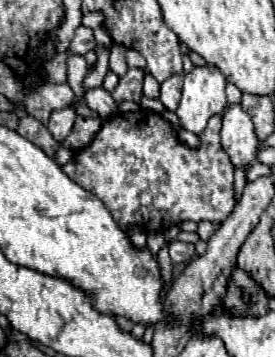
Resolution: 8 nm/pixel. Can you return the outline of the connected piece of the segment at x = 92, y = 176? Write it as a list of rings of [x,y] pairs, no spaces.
[[[137,109],[129,113],[117,113],[103,123],[99,133],[85,149],[75,151],[75,157],[67,165],[63,165],[63,171],[83,189],[97,195],[125,233],[129,227],[139,227],[145,233],[151,231],[161,233],[167,229],[167,225],[179,225],[183,221],[199,223],[203,219],[221,225],[235,207],[235,195],[233,195],[233,165],[229,161],[229,155],[221,147],[219,131],[221,131],[221,115],[213,115],[203,135],[199,135],[201,145],[187,147],[185,143],[179,141],[171,123],[165,121],[155,111]]]

